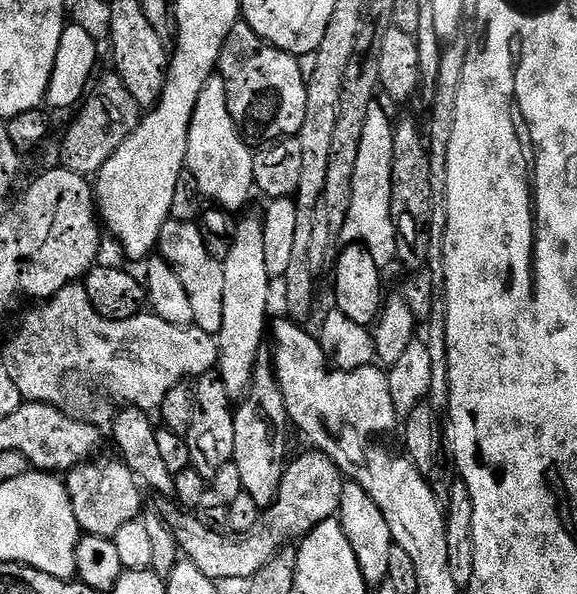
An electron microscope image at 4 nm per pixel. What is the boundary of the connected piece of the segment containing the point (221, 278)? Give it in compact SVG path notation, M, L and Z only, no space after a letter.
M169 220L160 233L159 253L178 272L178 280L186 288L186 297L194 311L193 326L202 332L217 335L222 328L222 295L226 293L226 276L223 261L210 256L206 240L196 222L174 222Z

